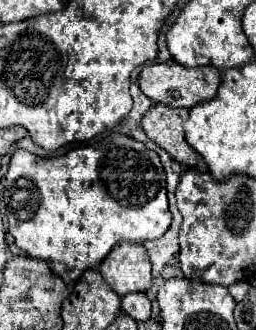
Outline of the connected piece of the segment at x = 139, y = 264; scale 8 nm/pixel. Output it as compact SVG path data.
M119 243L97 269L119 297L147 291L151 285L151 261L141 243Z

